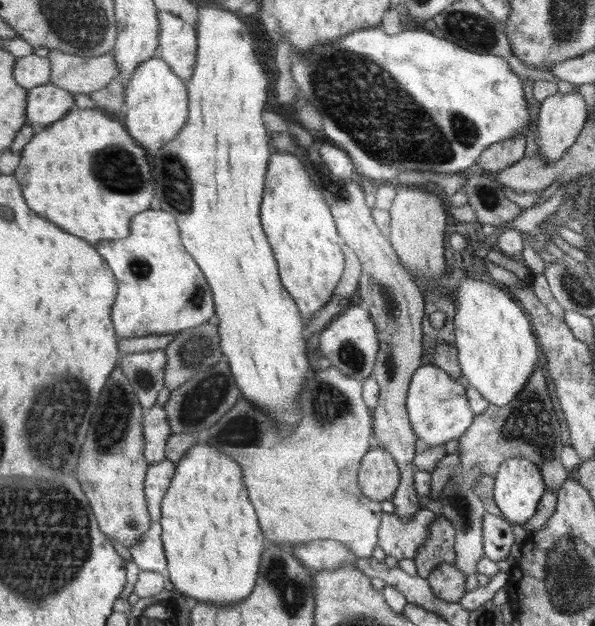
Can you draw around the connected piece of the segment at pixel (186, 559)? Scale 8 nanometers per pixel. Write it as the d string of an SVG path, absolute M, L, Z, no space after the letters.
M202 434L202 438L198 438L198 442L194 444L187 454L176 463L175 474L173 475L171 484L167 488L165 496L161 503L161 518L158 520L162 526L162 543L164 553L168 562L169 578L173 586L181 594L195 599L198 603L207 603L213 605L235 605L247 599L254 589L261 562L261 555L264 551L264 543L266 538L261 534L261 527L257 522L257 515L253 504L249 500L247 489L243 484L243 471L237 461L233 460L229 455L225 454L215 446L206 443L206 437Z

